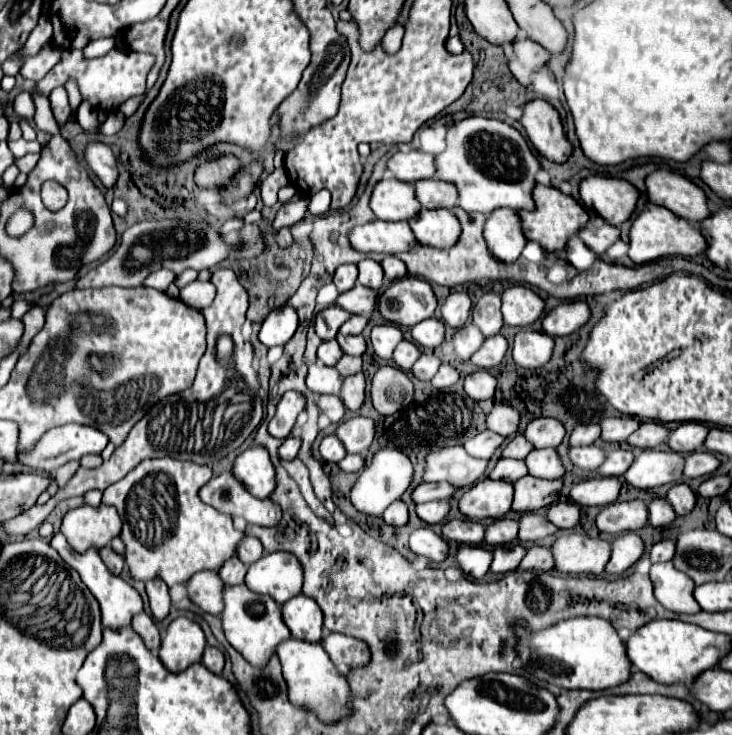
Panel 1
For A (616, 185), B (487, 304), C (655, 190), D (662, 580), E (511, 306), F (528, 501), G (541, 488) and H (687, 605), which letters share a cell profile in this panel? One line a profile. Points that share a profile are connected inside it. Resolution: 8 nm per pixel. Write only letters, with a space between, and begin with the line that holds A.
A
B
C
D H
E
F G

